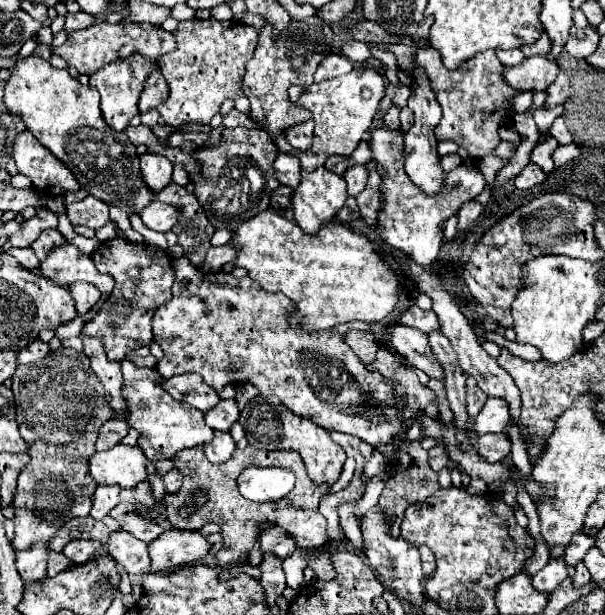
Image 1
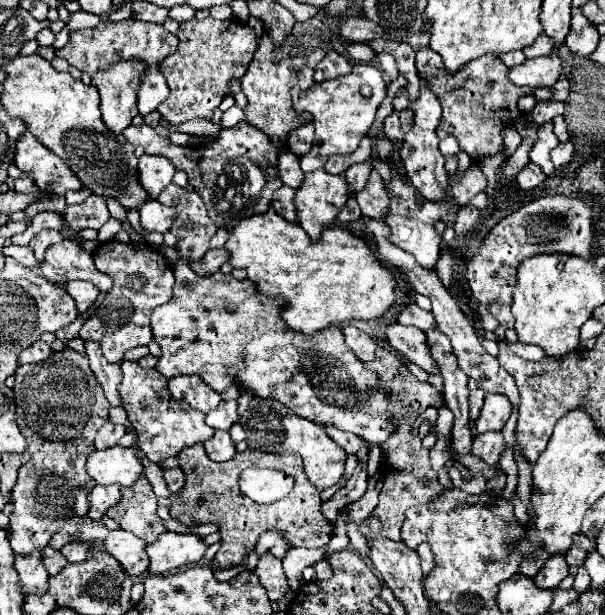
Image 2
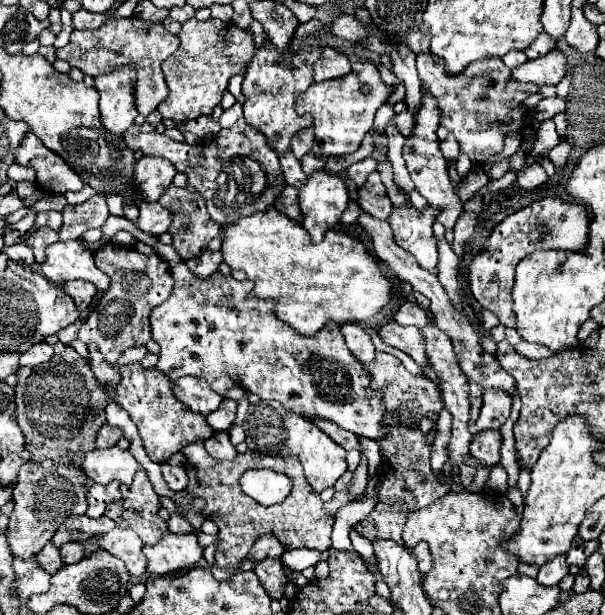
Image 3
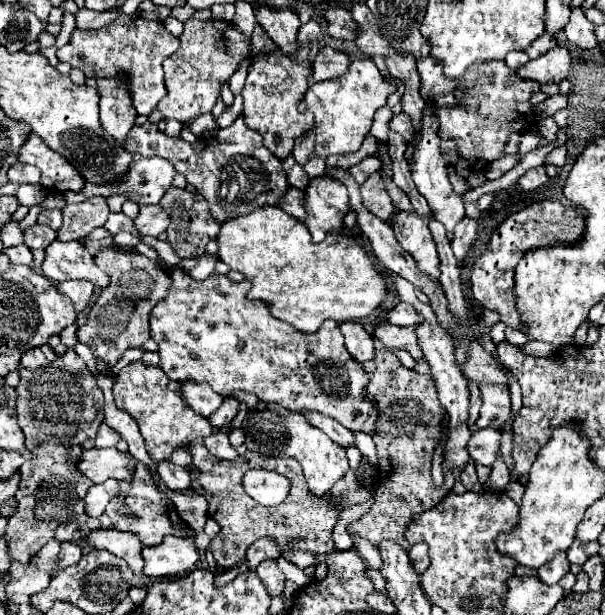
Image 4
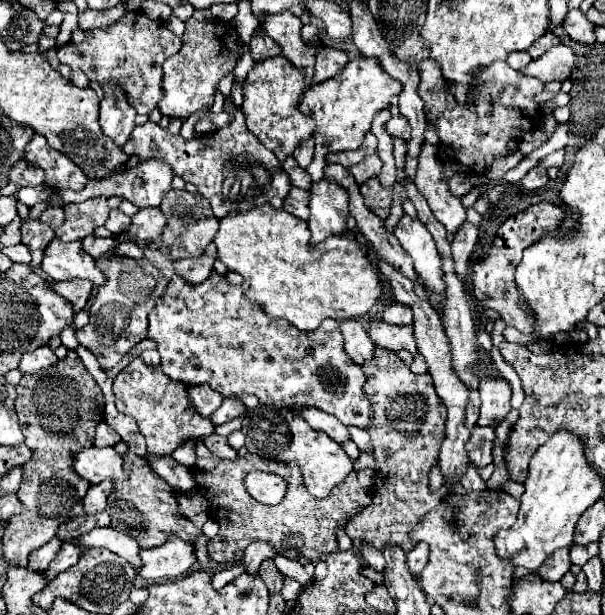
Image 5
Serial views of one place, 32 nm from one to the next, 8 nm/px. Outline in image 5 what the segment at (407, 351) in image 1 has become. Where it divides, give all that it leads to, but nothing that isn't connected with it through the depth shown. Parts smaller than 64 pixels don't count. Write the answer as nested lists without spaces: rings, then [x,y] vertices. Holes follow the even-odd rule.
[[[366,320],[364,328],[376,346],[394,352],[406,348],[408,352],[416,354],[416,340],[412,334],[412,326],[392,326],[382,320]]]

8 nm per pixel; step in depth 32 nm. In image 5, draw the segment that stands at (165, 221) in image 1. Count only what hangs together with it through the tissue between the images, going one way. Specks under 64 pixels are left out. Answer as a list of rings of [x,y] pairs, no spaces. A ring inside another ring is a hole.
[[[144,208],[132,216],[126,234],[138,240],[156,240],[164,228],[164,214],[158,208]]]

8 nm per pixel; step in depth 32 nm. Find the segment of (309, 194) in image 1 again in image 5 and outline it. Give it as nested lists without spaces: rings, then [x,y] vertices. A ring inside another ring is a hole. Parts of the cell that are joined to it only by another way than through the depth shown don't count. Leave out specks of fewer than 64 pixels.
[[[320,180],[310,188],[310,218],[308,228],[312,232],[310,244],[320,244],[328,236],[346,234],[348,212],[348,194],[334,182]]]

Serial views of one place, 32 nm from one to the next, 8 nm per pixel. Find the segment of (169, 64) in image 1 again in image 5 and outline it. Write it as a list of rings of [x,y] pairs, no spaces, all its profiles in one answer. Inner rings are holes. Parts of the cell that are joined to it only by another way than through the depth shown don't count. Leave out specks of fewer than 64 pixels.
[[[194,18],[186,20],[186,32],[182,36],[182,48],[176,56],[164,62],[164,96],[158,104],[162,114],[172,118],[186,120],[196,110],[210,106],[214,100],[214,88],[218,86],[220,78],[234,70],[236,60],[242,56],[242,42],[232,28],[232,24],[208,20],[198,22]]]

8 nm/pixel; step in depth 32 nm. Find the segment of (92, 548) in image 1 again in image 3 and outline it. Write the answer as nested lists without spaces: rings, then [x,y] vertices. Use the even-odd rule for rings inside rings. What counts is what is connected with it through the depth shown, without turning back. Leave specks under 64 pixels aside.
[[[68,542],[60,548],[60,556],[62,556],[64,566],[80,562],[84,558],[84,546],[80,542]]]

